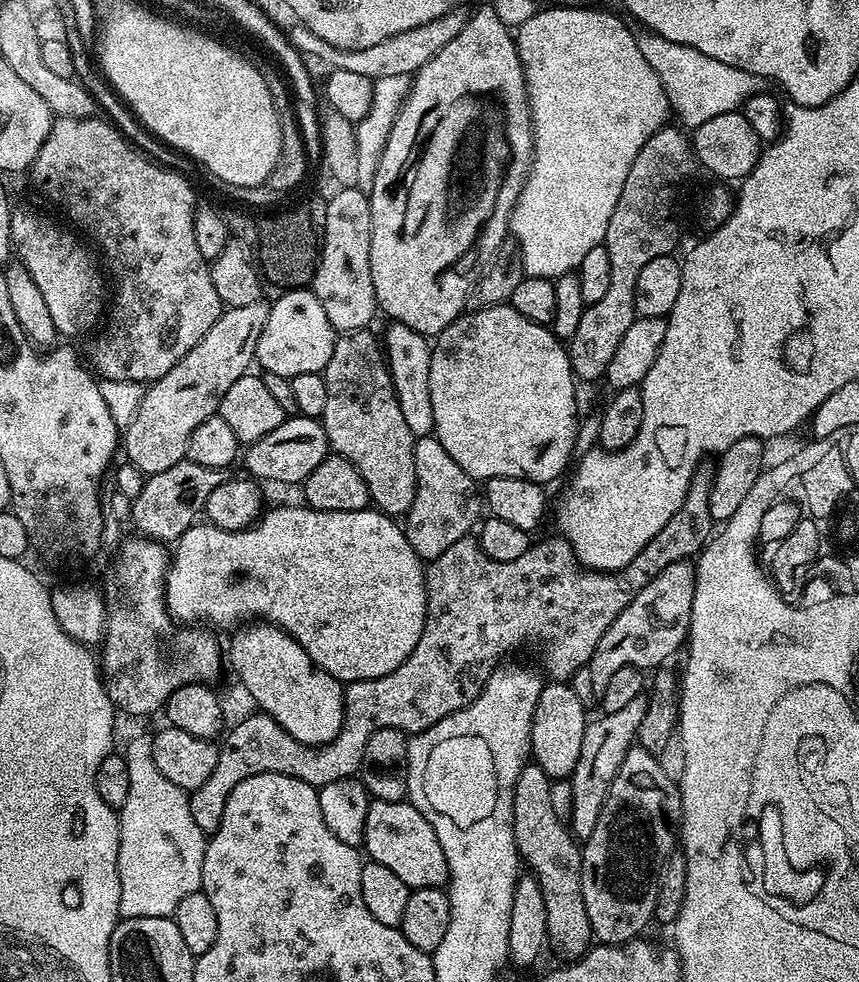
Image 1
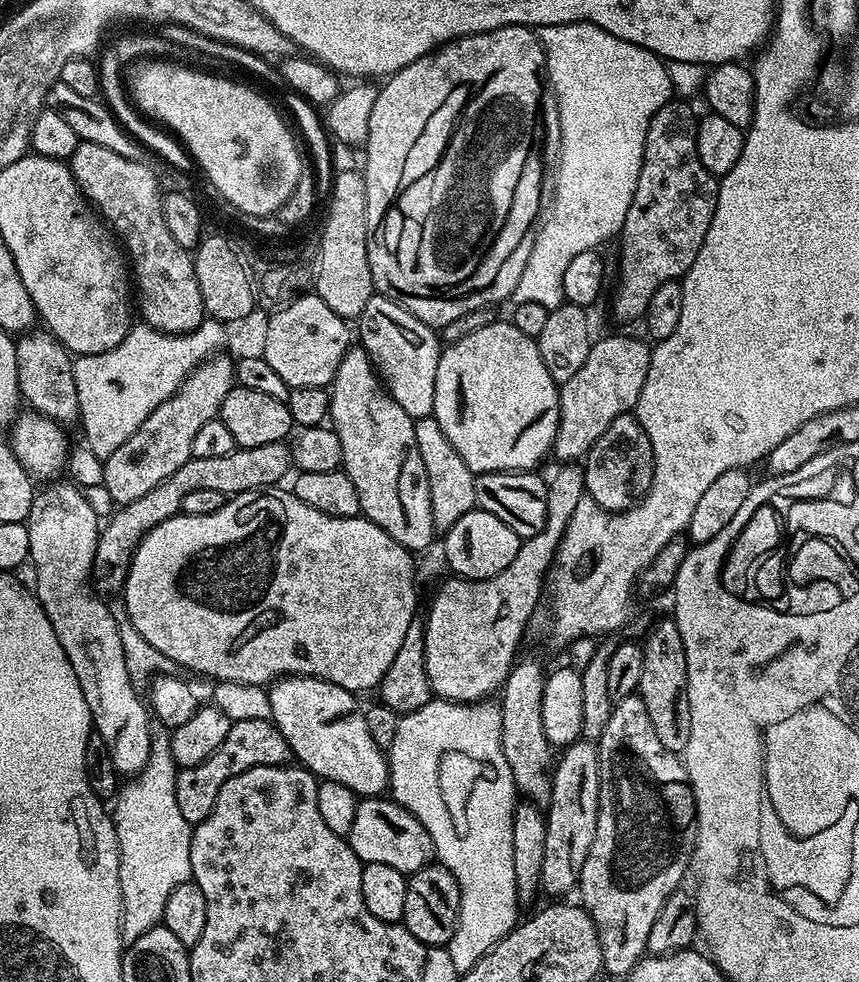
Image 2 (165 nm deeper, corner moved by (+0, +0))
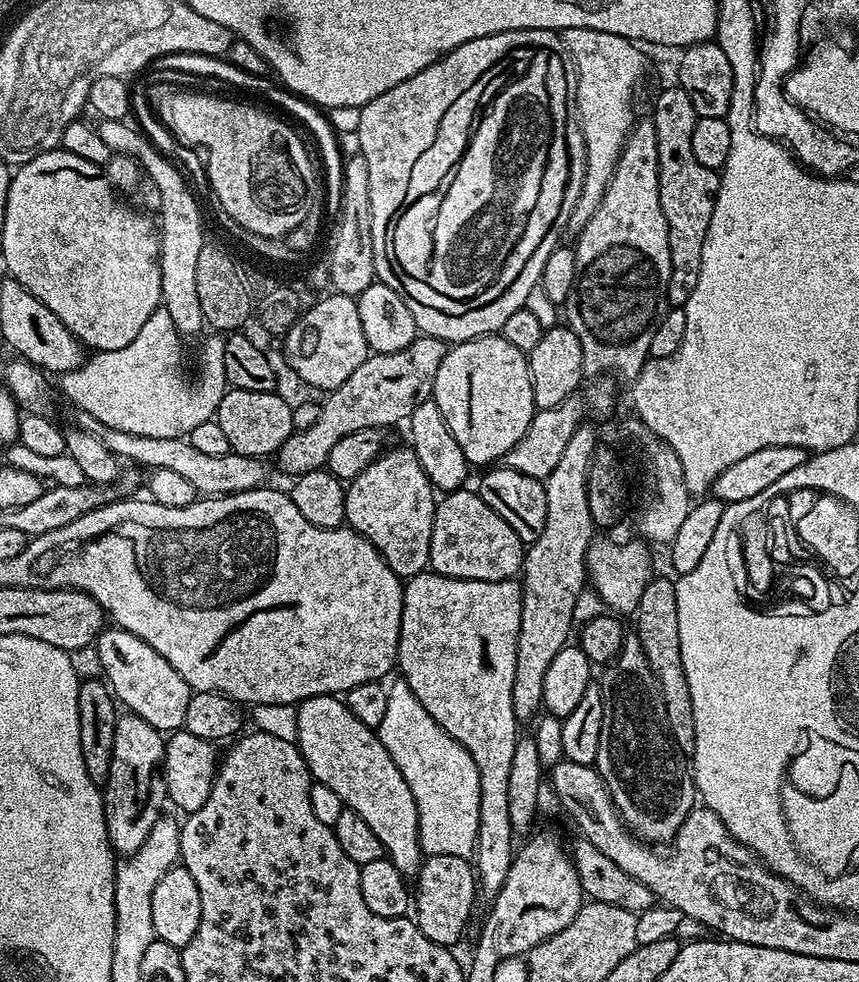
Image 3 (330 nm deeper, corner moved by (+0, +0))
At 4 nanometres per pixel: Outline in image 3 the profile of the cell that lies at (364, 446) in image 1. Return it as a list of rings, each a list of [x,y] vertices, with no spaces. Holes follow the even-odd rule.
[[[411,447],[392,448],[381,452],[380,457],[358,478],[347,481],[344,493],[346,494],[346,514],[344,515],[347,527],[354,529],[362,538],[366,538],[382,554],[386,566],[394,570],[394,574],[401,578],[416,576],[429,567],[430,534],[434,530],[434,510],[438,499],[432,484],[420,465],[420,459],[412,453]]]

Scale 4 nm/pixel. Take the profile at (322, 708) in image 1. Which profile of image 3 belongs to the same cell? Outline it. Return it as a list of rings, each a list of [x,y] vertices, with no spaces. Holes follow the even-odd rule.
[[[339,695],[306,698],[295,705],[296,736],[294,743],[311,772],[313,781],[330,786],[346,808],[354,810],[383,846],[387,859],[405,874],[420,871],[422,851],[418,830],[418,806],[406,778],[394,766],[394,758],[382,746],[379,735],[366,727]]]

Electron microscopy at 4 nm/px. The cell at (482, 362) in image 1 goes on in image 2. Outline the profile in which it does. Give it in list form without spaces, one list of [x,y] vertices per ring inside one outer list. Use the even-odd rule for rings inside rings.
[[[500,318],[441,351],[432,415],[438,426],[442,426],[442,434],[450,438],[450,446],[462,454],[462,462],[470,466],[473,474],[536,470],[544,459],[549,459],[552,451],[560,421],[560,389],[554,378],[550,378],[550,370],[546,370],[546,362],[542,362],[535,339]]]

